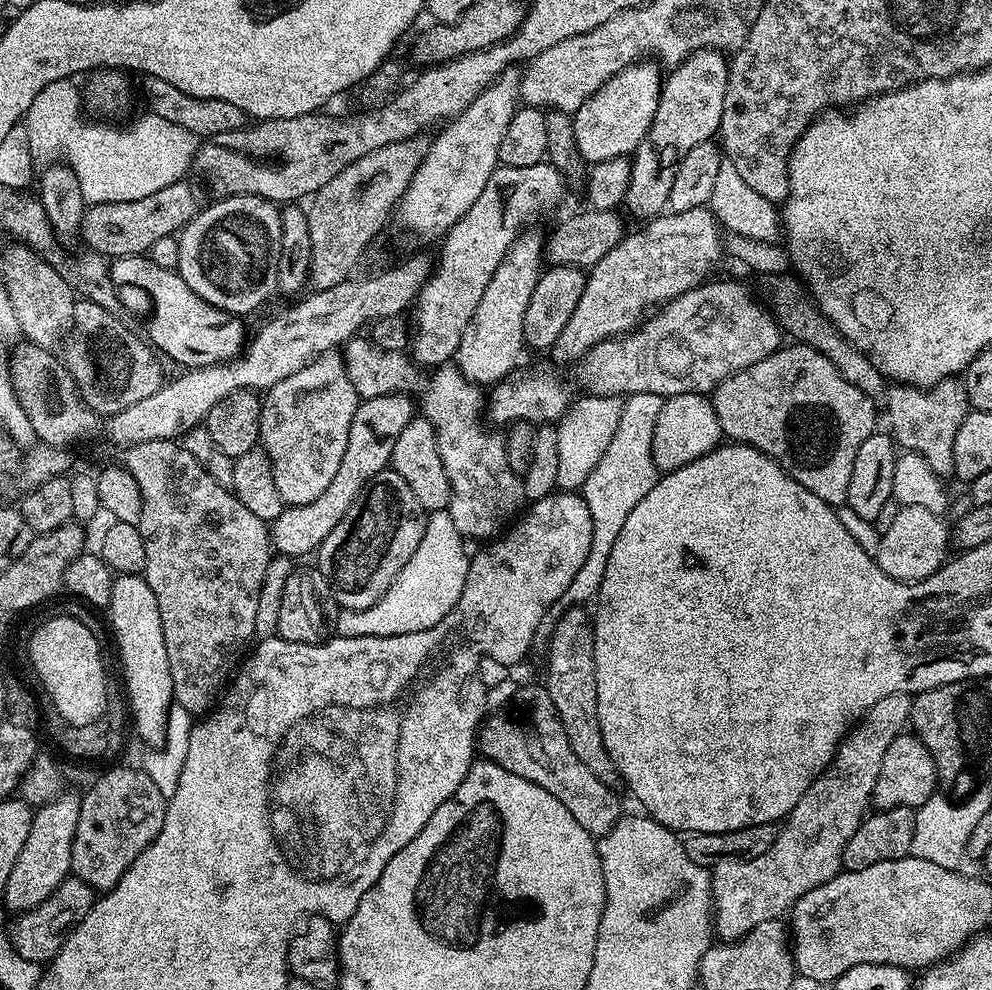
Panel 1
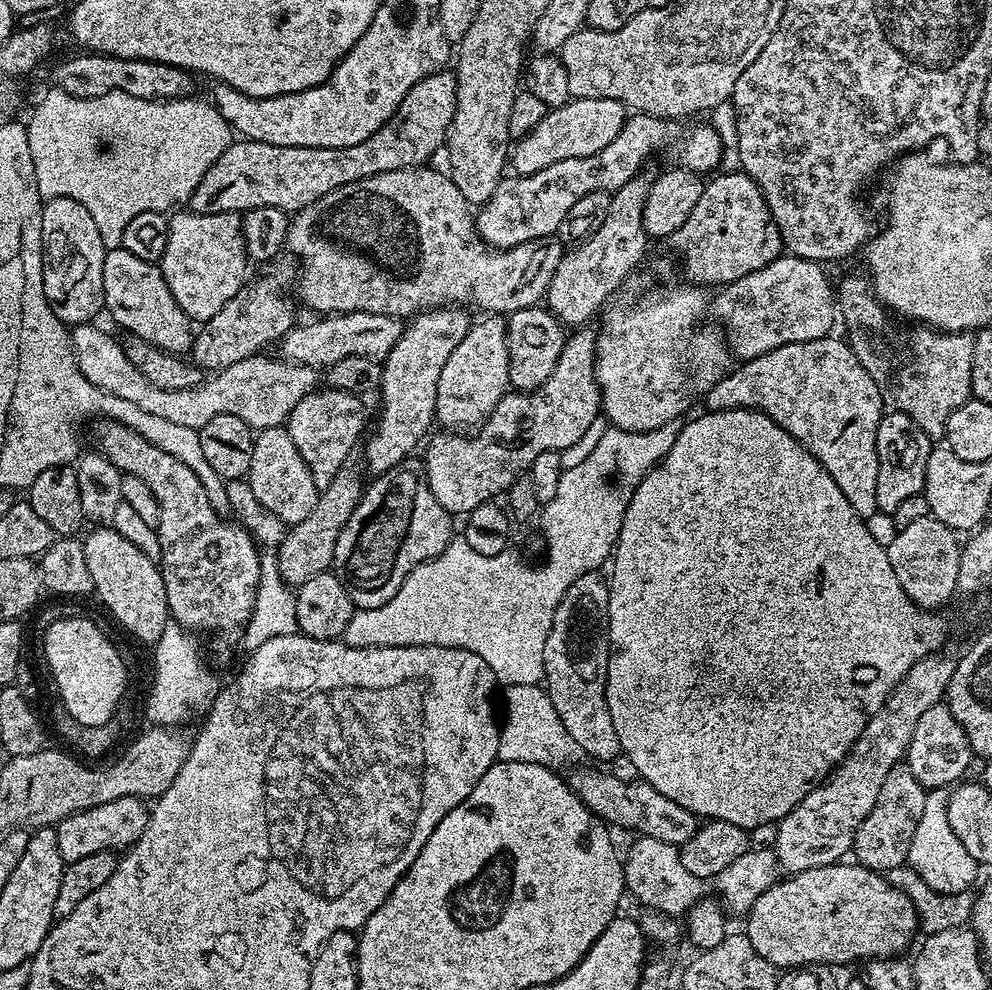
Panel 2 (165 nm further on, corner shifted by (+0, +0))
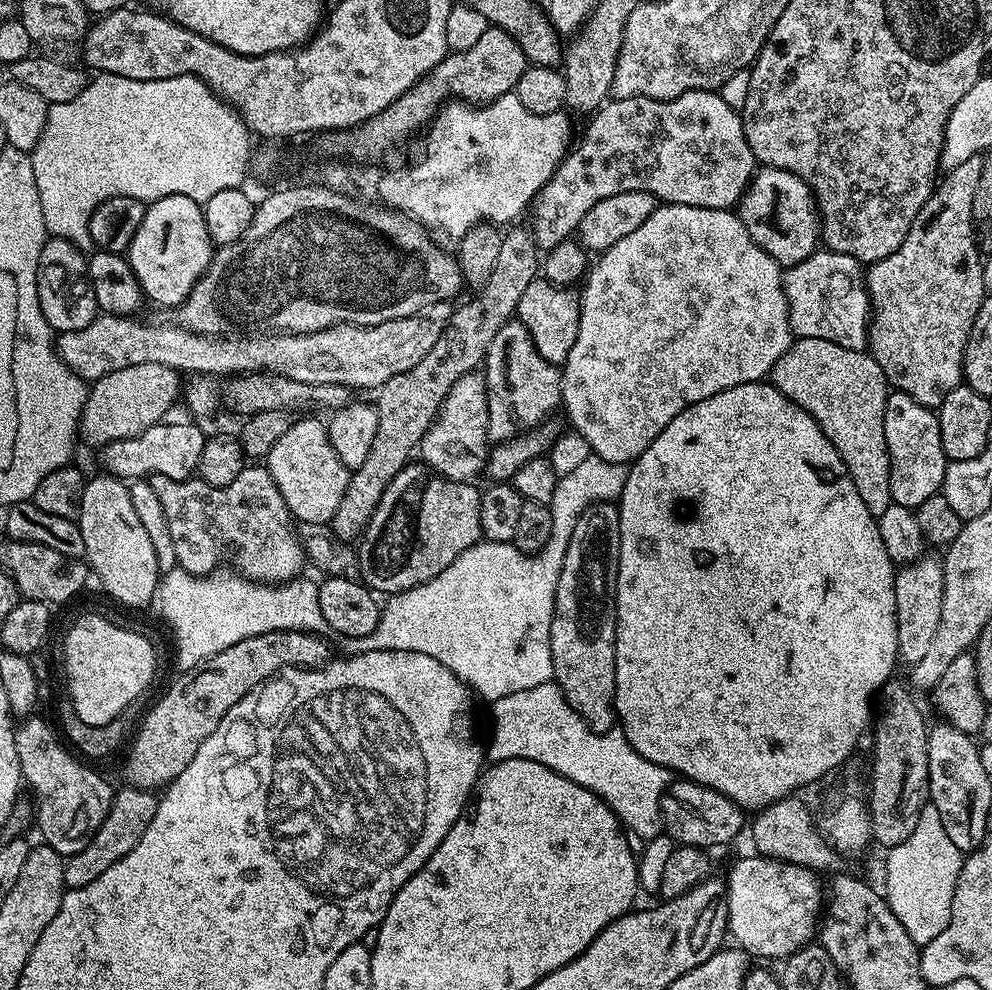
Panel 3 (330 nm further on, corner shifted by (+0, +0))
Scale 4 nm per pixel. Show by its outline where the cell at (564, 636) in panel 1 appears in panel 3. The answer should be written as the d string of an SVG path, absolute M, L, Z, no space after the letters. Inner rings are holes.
M601 502L592 504L578 518L574 526L574 534L570 534L570 546L566 546L566 558L562 562L562 574L558 578L558 590L556 591L556 605L552 615L550 626L550 654L552 655L552 674L554 682L562 690L566 702L577 714L584 719L595 732L608 732L617 723L616 703L614 702L614 690L616 689L616 575L618 574L618 562L620 561L620 509L615 503Z

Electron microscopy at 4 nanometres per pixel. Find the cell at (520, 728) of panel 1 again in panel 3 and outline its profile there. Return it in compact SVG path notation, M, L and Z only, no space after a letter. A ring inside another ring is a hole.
M680 778L671 785L670 791L662 798L664 832L677 845L689 844L695 848L713 850L719 844L728 844L740 831L745 831L745 809L738 807L728 795L705 784L695 784L687 778Z

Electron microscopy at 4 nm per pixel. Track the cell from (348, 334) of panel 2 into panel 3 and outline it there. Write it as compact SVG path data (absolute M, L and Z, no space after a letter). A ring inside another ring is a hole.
M443 300L412 316L381 324L335 324L317 332L256 334L251 338L203 336L175 322L139 324L136 318L100 314L90 326L82 326L82 330L59 333L55 337L56 354L75 376L81 376L85 382L102 378L114 370L126 370L126 366L156 362L158 366L170 366L181 374L192 372L188 374L209 378L267 370L295 382L338 383L351 390L376 390L394 378L394 374L410 370L410 366L422 362L422 358L430 354L430 346L434 346L438 334L446 330L452 310L453 305Z

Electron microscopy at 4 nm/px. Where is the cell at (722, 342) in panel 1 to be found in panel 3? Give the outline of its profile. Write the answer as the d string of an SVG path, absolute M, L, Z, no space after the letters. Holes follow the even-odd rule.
M817 250L810 258L784 272L784 293L788 299L788 317L797 337L826 338L850 350L868 348L870 301L864 284L865 269L850 254Z

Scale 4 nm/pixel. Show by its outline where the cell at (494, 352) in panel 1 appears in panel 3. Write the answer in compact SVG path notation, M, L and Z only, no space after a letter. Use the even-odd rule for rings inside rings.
M473 370L462 374L462 378L450 386L450 394L446 394L436 421L420 439L418 456L438 476L472 482L479 472L481 475L485 471L489 451L486 382L479 371Z

